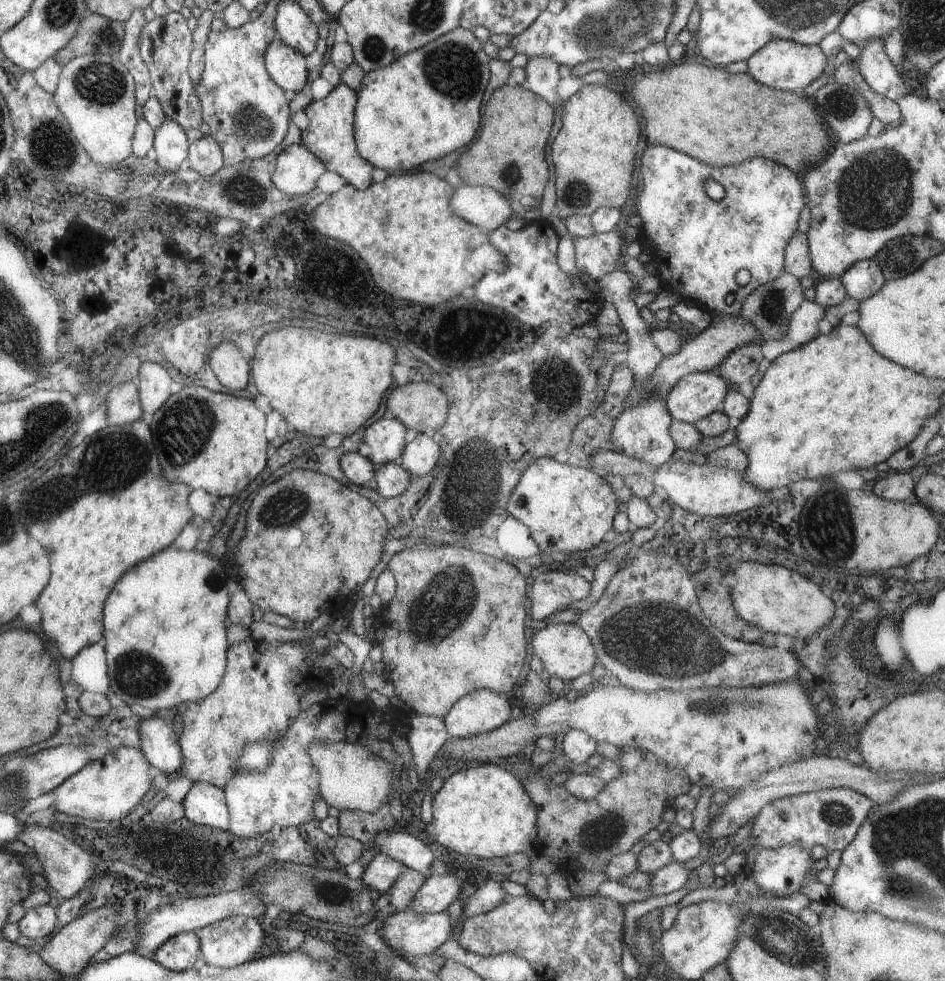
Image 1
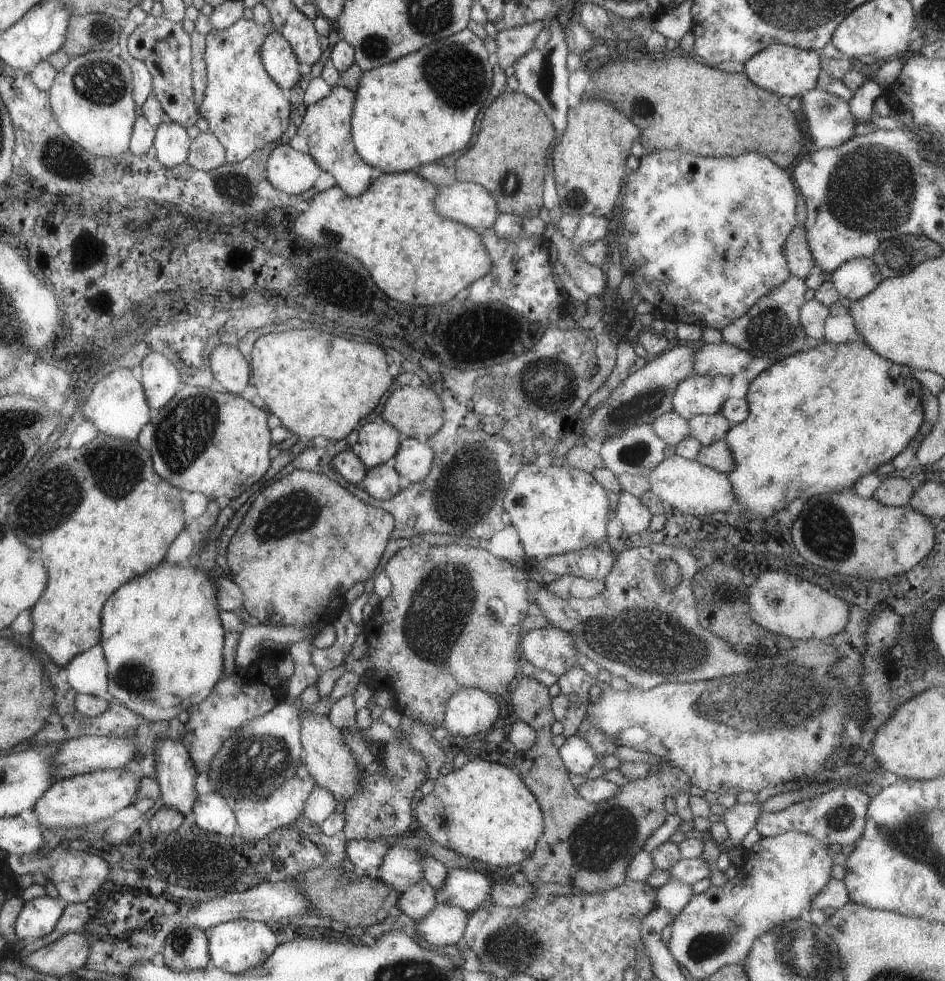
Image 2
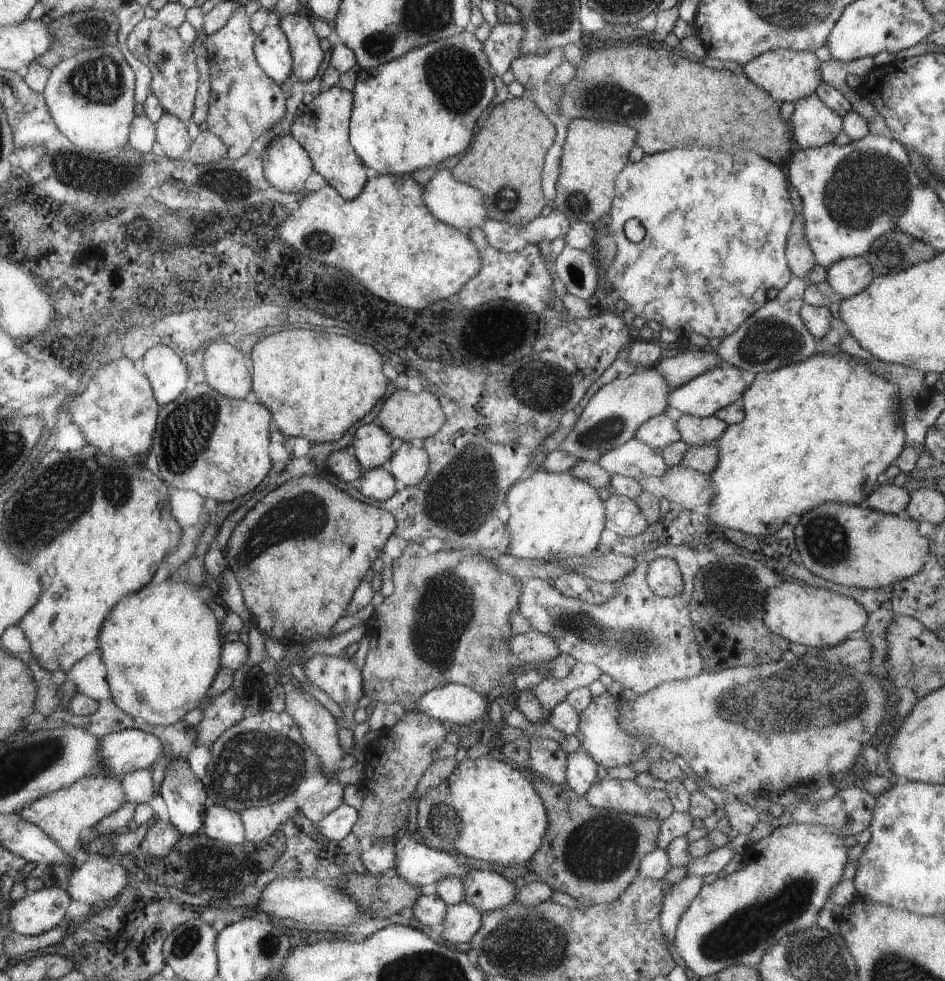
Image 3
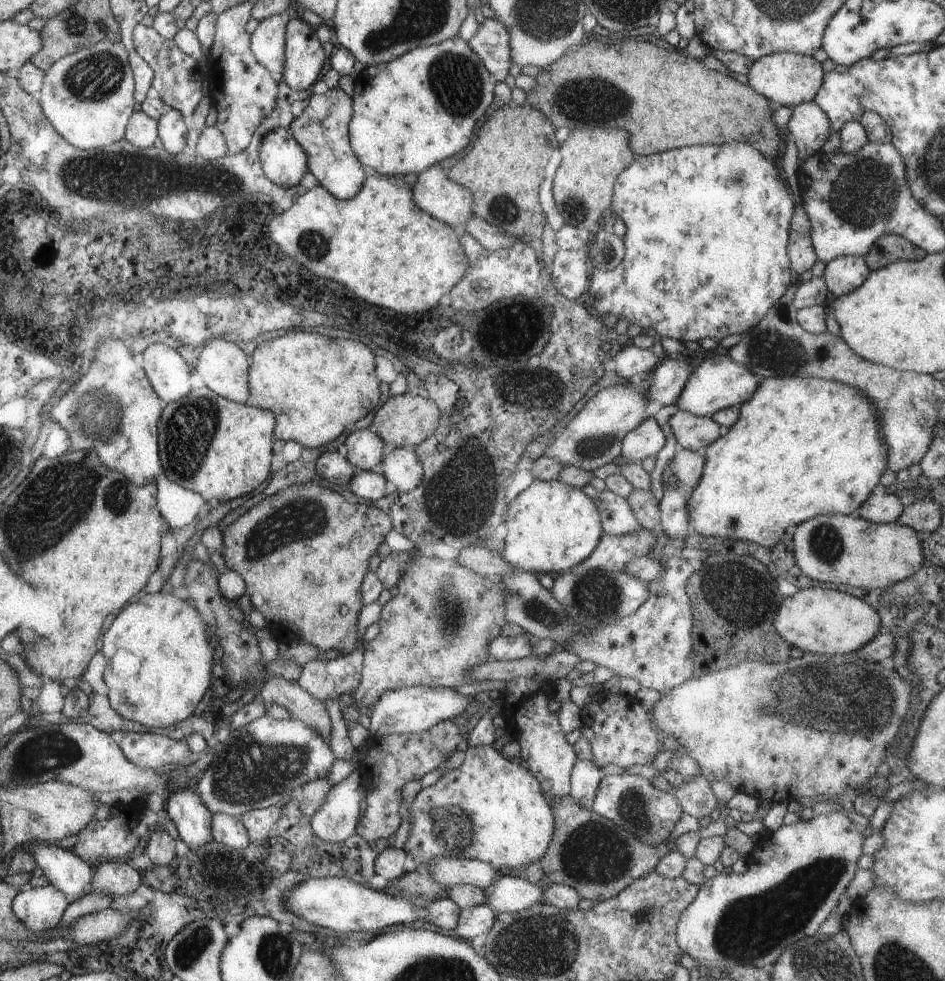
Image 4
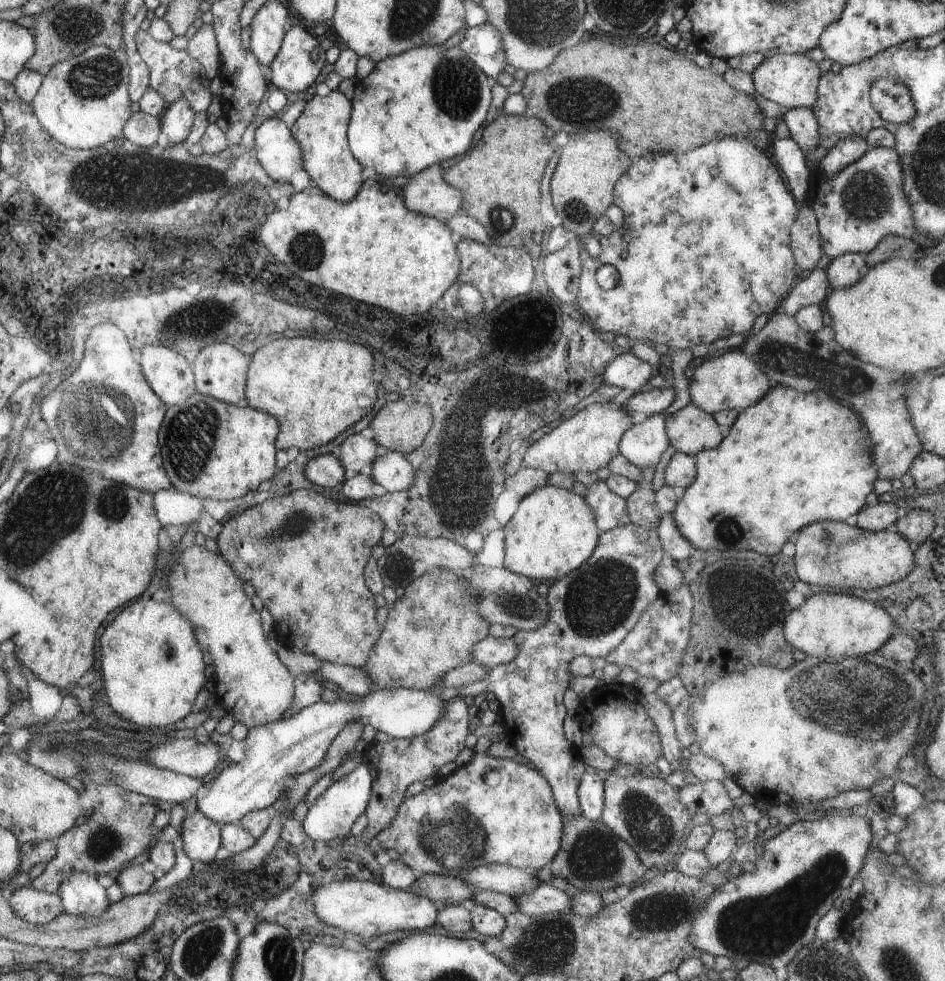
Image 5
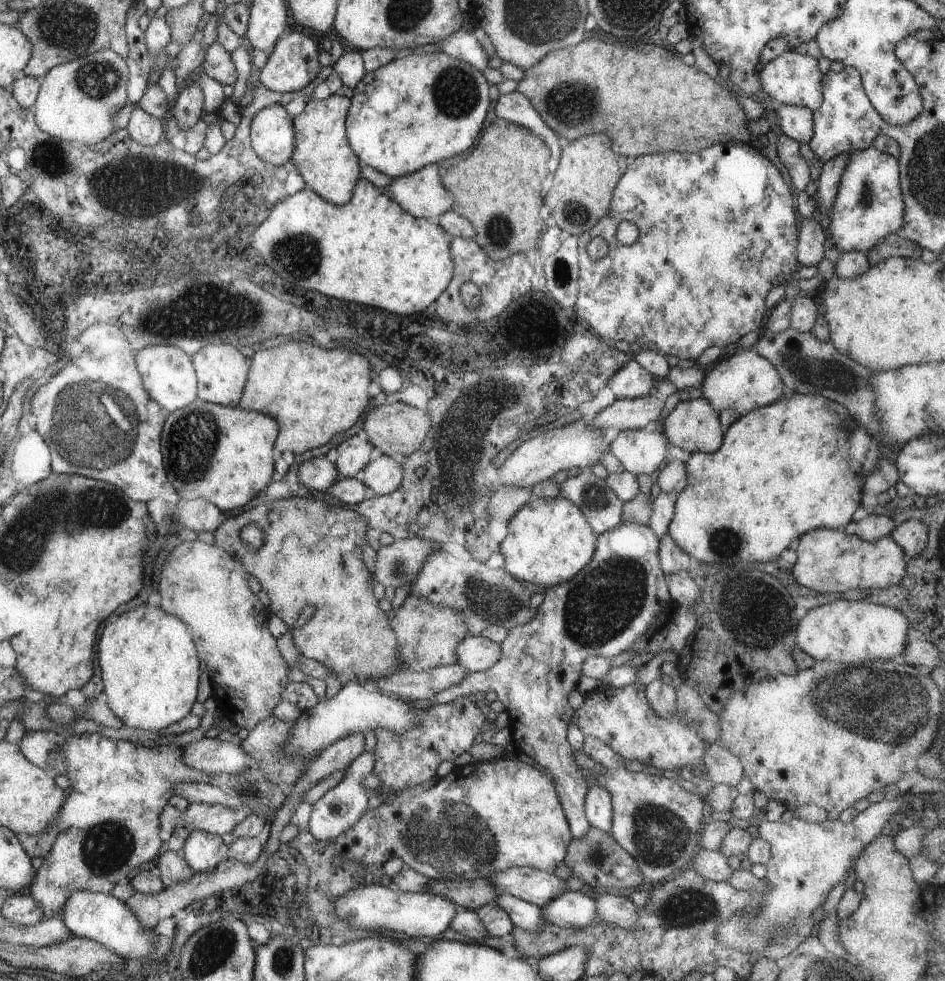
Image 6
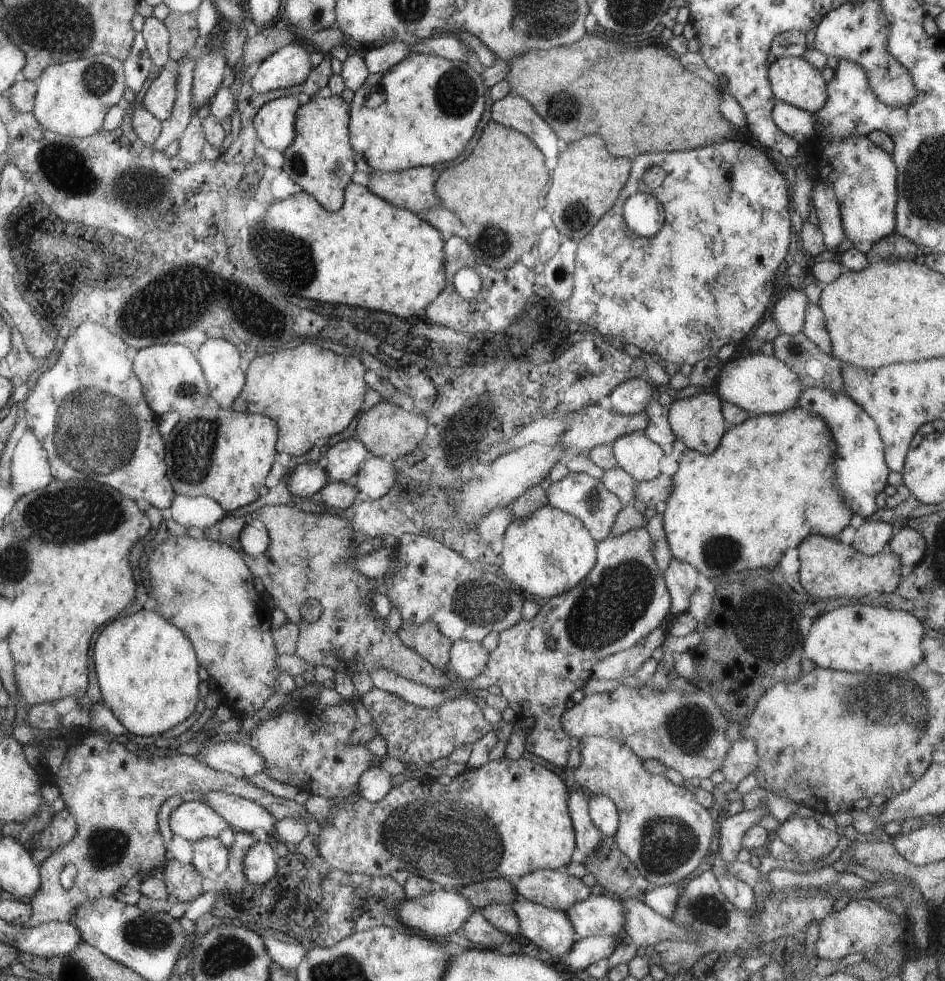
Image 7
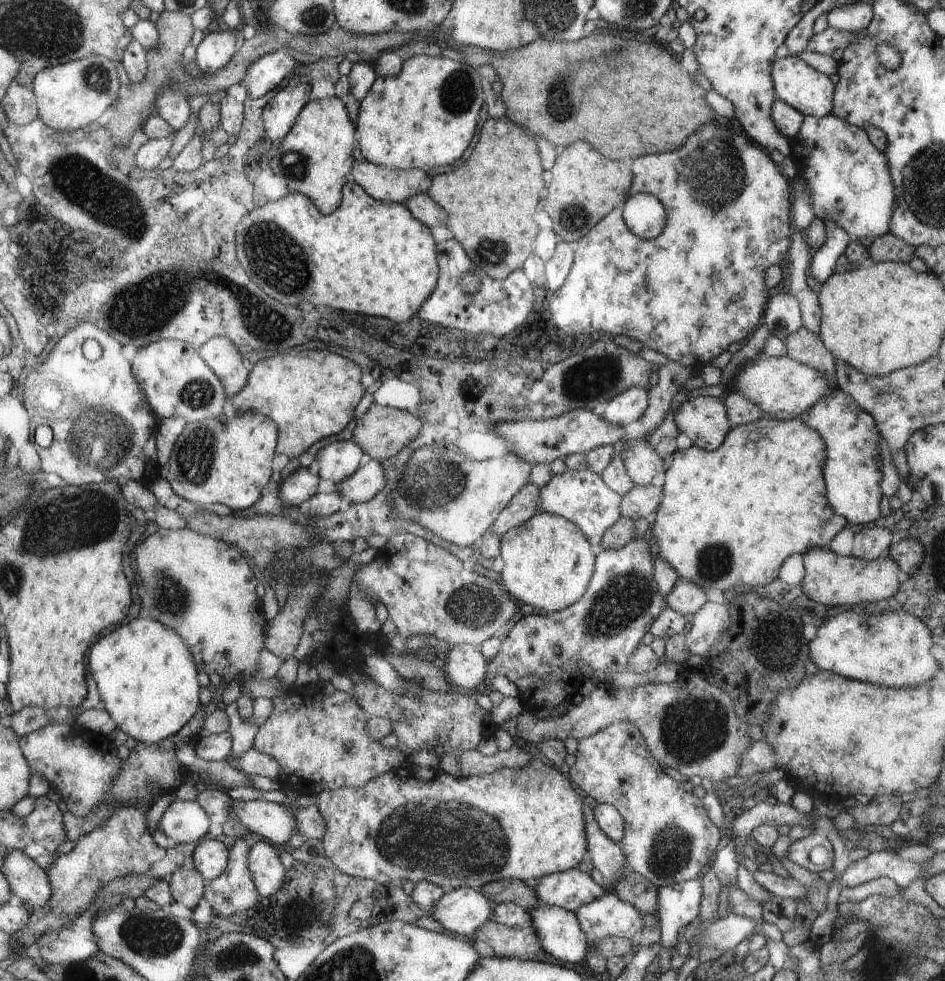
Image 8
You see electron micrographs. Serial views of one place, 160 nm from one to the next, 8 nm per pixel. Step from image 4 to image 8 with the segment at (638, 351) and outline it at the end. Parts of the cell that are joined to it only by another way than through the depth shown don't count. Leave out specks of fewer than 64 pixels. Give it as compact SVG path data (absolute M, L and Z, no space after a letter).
M641 386L628 387L607 402L602 416L608 422L625 427L630 422L638 420L648 405L649 391L647 388Z

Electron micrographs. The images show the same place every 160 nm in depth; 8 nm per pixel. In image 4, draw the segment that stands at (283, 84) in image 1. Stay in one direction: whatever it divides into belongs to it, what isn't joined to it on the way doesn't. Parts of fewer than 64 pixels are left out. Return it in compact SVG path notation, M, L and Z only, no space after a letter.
M274 15L261 20L251 35L255 59L272 74L282 75L286 62L286 22Z

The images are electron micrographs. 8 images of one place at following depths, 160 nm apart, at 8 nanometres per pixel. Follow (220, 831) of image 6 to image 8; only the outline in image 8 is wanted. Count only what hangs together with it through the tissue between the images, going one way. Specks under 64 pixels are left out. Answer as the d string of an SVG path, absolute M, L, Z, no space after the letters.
M174 801L163 812L158 829L177 843L198 842L210 830L210 818L197 801Z

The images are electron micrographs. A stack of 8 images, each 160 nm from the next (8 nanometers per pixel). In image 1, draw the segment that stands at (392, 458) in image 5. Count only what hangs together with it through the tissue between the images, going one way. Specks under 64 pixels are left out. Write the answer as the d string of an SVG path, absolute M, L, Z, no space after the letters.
M418 433L412 442L405 446L401 465L414 476L428 474L440 460L441 446L431 433Z

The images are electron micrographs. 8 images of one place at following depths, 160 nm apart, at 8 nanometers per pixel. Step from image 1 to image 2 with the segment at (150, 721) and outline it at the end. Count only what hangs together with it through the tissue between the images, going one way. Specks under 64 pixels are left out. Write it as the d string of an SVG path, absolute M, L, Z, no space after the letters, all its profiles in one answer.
M160 740L156 744L156 781L164 806L187 817L196 800L196 778L199 775L188 750L179 740Z

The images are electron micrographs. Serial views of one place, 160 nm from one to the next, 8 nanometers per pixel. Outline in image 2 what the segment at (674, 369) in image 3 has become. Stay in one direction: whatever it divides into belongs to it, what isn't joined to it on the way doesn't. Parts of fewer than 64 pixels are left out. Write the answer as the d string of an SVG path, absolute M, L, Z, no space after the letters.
M700 343L694 354L694 376L728 376L733 378L742 374L748 364L755 360L746 350L726 344Z

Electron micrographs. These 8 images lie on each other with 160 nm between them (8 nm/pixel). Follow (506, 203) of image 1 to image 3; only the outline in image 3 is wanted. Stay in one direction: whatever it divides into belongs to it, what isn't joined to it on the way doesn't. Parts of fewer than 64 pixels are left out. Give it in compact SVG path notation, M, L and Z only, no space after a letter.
M445 169L439 170L435 176L424 186L422 198L425 205L429 208L437 219L458 230L466 230L467 232L475 227L481 228L488 219L488 211L485 205L485 196L482 191L468 184L458 182L453 177L452 171Z

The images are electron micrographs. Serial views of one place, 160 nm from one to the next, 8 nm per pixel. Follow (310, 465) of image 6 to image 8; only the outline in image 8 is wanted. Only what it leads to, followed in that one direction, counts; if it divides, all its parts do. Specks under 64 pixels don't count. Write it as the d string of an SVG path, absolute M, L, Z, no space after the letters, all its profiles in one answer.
M300 467L279 483L279 495L286 506L298 508L304 500L318 493L320 476L312 474L306 467Z

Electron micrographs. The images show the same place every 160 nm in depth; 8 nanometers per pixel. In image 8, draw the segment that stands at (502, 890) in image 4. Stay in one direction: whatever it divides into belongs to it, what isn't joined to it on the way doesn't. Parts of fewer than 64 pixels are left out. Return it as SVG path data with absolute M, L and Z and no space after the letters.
M615 892L580 906L574 914L590 944L609 936L631 939L644 928L639 910L622 902Z

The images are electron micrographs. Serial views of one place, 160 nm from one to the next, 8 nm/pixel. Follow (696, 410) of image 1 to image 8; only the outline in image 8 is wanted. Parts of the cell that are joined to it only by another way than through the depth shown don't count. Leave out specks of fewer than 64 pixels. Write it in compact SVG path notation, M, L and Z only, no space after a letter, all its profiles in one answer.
M760 354L754 362L744 365L736 374L736 388L750 402L753 402L772 419L787 421L799 417L830 389L836 389L836 383L826 374L810 368L808 365L792 360L787 356L767 357Z

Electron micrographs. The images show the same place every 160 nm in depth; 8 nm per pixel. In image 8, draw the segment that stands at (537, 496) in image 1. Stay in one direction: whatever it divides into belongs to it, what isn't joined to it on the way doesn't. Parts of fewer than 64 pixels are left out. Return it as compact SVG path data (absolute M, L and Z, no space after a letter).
M540 512L500 539L504 566L498 578L518 602L551 613L582 598L595 571L595 556L577 523L562 515Z

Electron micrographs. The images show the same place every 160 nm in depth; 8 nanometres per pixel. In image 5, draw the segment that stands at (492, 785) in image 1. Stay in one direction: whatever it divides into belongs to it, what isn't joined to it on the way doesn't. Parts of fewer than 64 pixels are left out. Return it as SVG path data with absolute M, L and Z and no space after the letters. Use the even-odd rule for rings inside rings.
M486 731L473 748L472 760L456 767L449 775L439 778L430 788L419 794L405 798L399 805L398 814L392 825L377 834L369 842L374 853L394 848L409 867L422 874L459 875L462 870L470 870L485 864L512 865L521 869L538 871L557 856L564 836L564 815L556 808L552 798L552 787L545 776L540 776L534 768L526 764L516 764L512 759L500 760L488 754L488 734ZM498 772L500 782L490 786L486 774Z

